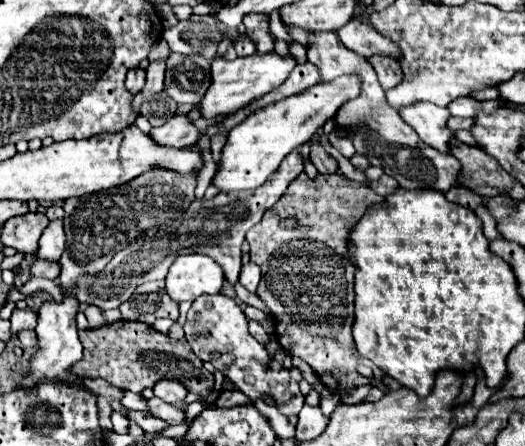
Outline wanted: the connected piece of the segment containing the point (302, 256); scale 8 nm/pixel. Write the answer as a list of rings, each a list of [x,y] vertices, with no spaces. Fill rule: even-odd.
[[[302,173],[288,185],[288,189],[280,197],[280,201],[264,213],[260,223],[256,223],[246,233],[246,241],[250,245],[250,261],[262,269],[262,285],[260,285],[260,291],[256,291],[256,295],[268,305],[270,313],[276,317],[278,343],[290,355],[304,359],[330,391],[354,389],[354,387],[366,385],[370,381],[382,381],[382,377],[384,377],[384,373],[378,367],[374,367],[368,359],[362,359],[354,347],[354,339],[352,339],[354,263],[350,261],[348,247],[344,241],[348,237],[348,231],[360,219],[360,215],[364,215],[366,207],[372,203],[378,203],[378,201],[382,201],[382,197],[376,195],[370,187],[350,181],[344,175],[318,173],[316,179],[310,179],[306,173]],[[288,217],[296,219],[298,227],[284,229],[280,223],[282,223],[282,219],[288,219]],[[308,223],[312,227],[310,233],[302,233],[300,227],[306,227]],[[358,367],[370,367],[372,375],[362,375],[358,371]]]

